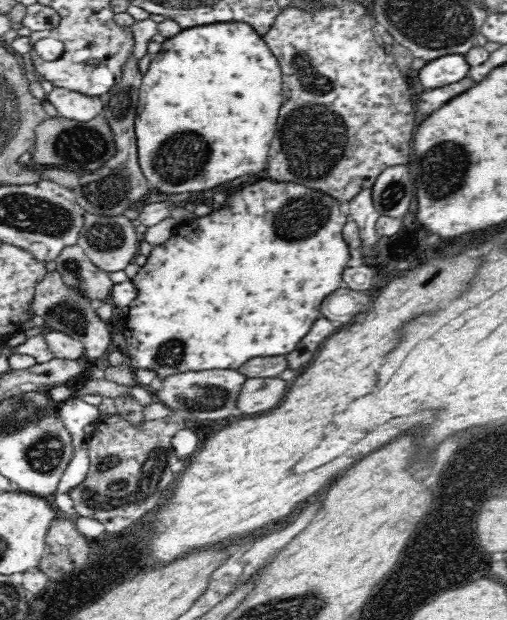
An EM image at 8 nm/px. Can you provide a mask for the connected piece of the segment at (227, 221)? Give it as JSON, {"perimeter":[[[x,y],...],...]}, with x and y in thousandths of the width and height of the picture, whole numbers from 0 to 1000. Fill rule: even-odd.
{"perimeter":[[[509,292],[509,295],[501,295],[501,298],[489,298],[489,302],[481,302],[477,308],[469,308],[469,311],[462,311],[462,315],[454,315],[450,318],[450,331],[442,334],[442,337],[426,337],[422,344],[414,344],[414,350],[406,347],[406,350],[391,350],[391,353],[383,353],[383,356],[375,356],[367,366],[347,366],[343,376],[335,384],[318,395],[300,395],[300,403],[296,411],[288,418],[288,424],[276,431],[276,437],[266,444],[264,448],[256,450],[264,455],[264,461],[268,461],[268,468],[272,468],[272,476],[268,476],[268,482],[260,485],[260,489],[252,494],[252,506],[249,515],[243,516],[243,532],[239,537],[249,545],[249,561],[239,568],[249,576],[249,584],[260,592],[260,597],[268,595],[298,595],[304,602],[310,602],[312,613],[320,615],[331,608],[331,605],[347,605],[347,602],[367,602],[367,598],[402,598],[406,595],[460,595],[465,597],[473,592],[473,589],[481,589],[485,582],[493,582],[497,576],[535,576],[536,573],[560,573],[560,569],[572,569],[576,563],[584,563],[584,556],[588,556],[588,550],[604,540],[604,537],[611,535],[611,527],[615,527],[615,521],[623,518],[623,515],[631,515],[635,511],[635,505],[631,505],[631,489],[635,489],[635,482],[643,479],[643,476],[651,476],[655,469],[663,469],[667,463],[671,463],[671,456],[675,456],[675,437],[682,434],[682,421],[690,418],[690,411],[686,411],[686,398],[682,395],[684,389],[677,384],[675,368],[677,363],[684,358],[682,348],[671,342],[669,337],[671,327],[663,324],[657,318],[635,311],[633,308],[623,308],[621,305],[611,305],[609,302],[600,302],[588,295],[536,295],[536,292]],[[623,376],[623,395],[619,395],[619,385],[615,389],[604,389],[604,385],[611,385],[615,379]],[[572,389],[604,389],[604,392],[592,392],[592,395],[584,395],[584,392],[572,392]]]}

